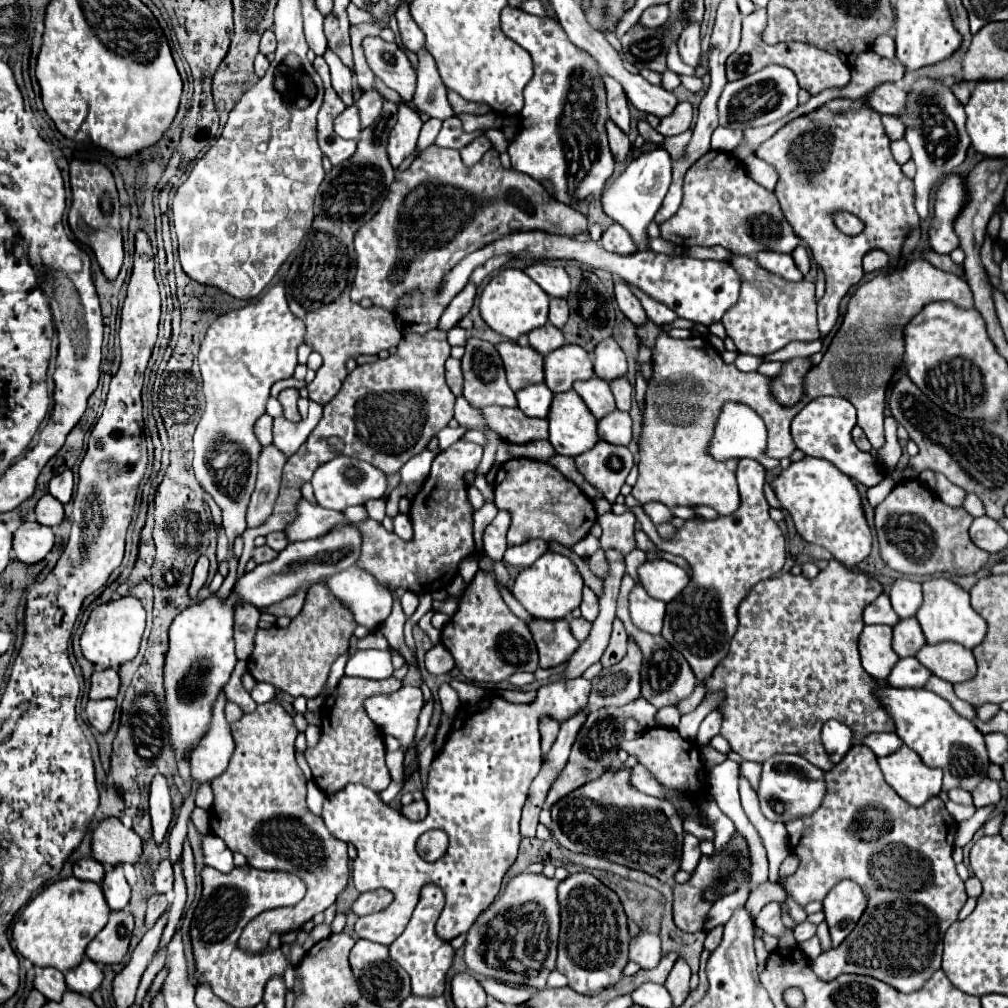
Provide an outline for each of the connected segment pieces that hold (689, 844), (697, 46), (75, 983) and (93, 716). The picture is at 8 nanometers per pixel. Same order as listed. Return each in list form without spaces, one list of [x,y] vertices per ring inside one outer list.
[[[685,833],[685,839],[683,839],[683,855],[681,855],[681,869],[687,871],[687,873],[693,873],[697,863],[701,859],[701,851],[699,851],[699,841],[697,837]]]
[[[689,23],[683,33],[679,35],[679,53],[681,59],[691,65],[697,67],[701,61],[701,37],[699,37],[699,23]]]
[[[87,957],[83,959],[81,967],[75,967],[65,973],[67,989],[83,993],[83,995],[93,993],[101,985],[101,981],[103,981],[101,967],[97,963],[91,963],[91,959],[87,959]]]
[[[115,699],[89,701],[85,711],[87,711],[87,719],[89,719],[89,723],[91,723],[91,725],[93,725],[97,731],[105,733],[105,731],[111,727],[111,723],[113,723],[113,713],[115,713]]]

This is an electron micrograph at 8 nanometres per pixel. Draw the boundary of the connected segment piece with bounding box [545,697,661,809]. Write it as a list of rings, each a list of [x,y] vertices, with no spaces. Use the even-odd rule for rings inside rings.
[[[637,699],[633,703],[627,703],[623,707],[603,707],[603,709],[593,709],[591,715],[587,717],[587,721],[583,723],[581,731],[577,733],[577,739],[571,747],[571,757],[567,761],[567,767],[561,771],[561,775],[555,779],[555,783],[551,785],[549,789],[549,795],[547,795],[547,801],[545,801],[545,807],[551,809],[555,801],[563,799],[565,795],[569,795],[571,791],[575,791],[577,787],[585,785],[587,781],[593,781],[597,777],[601,777],[609,763],[617,757],[617,749],[619,749],[619,743],[623,741],[623,723],[627,717],[635,717],[641,725],[647,725],[647,729],[651,727],[659,727],[661,723],[657,721],[657,709],[647,703],[645,699]]]

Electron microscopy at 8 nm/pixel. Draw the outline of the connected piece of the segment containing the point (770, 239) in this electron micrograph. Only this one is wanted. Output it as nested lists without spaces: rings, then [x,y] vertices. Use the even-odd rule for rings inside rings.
[[[723,151],[705,153],[685,175],[683,203],[679,211],[665,223],[659,225],[661,239],[677,247],[713,247],[721,245],[735,255],[755,255],[759,251],[791,253],[801,239],[795,235],[791,225],[787,225],[785,215],[779,207],[777,197],[757,185],[747,173],[739,159]],[[771,223],[781,227],[773,229]]]

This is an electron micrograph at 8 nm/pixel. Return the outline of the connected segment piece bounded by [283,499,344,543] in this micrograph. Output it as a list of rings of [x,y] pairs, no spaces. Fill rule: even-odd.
[[[301,499],[297,503],[295,519],[283,529],[283,533],[287,535],[289,543],[317,539],[329,533],[330,529],[343,522],[343,519],[342,512],[323,509],[315,503],[309,503],[307,499]]]

